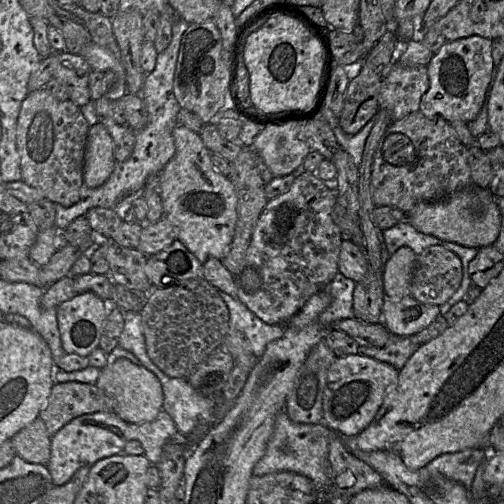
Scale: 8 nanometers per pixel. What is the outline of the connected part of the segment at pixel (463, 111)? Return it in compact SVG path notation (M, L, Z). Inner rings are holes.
M472 35L446 41L427 65L429 88L421 98L419 112L428 118L443 117L447 122L474 120L484 102L493 68L492 40Z

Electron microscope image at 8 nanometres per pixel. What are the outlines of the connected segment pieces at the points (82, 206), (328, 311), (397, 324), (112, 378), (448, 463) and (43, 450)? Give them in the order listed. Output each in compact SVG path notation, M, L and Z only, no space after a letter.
M180 18L174 21L171 42L164 51L157 54L153 71L145 75L140 95L148 112L148 121L143 129L135 132L135 145L131 156L123 162L116 161L113 172L102 186L89 188L82 184L79 191L80 198L71 207L66 208L60 204L54 204L54 226L59 232L64 232L73 220L80 216L85 216L91 208L112 209L123 196L140 191L145 187L147 178L152 175L158 175L174 156L175 144L172 131L178 125L177 115L181 107L173 93L173 81L181 38L188 24L188 22Z
M337 273L328 285L331 303L319 316L320 323L327 328L327 331L335 322L354 317L353 293L355 287L356 282L340 273Z
M412 296L399 301L385 298L382 323L395 336L410 337L428 327L440 314L440 306L423 304Z
M120 358L106 365L95 383L112 400L112 410L126 423L138 424L155 420L163 410L163 390L159 379L142 365Z
M466 449L442 454L429 462L426 468L471 489L476 470L484 458L485 449Z
M38 417L11 439L15 455L30 464L47 465L51 452L51 436Z

